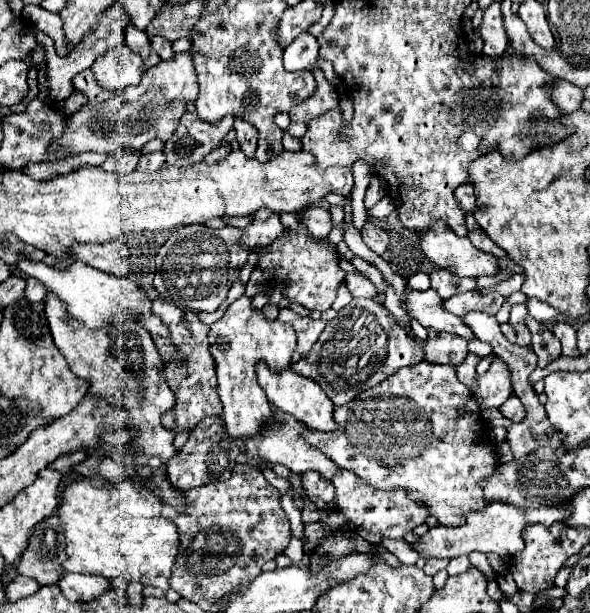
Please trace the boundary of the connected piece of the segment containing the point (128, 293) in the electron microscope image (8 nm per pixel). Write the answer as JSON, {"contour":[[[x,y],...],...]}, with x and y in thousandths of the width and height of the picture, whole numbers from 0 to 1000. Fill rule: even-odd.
{"contour":[[[42,421],[29,431],[29,440],[36,444],[39,454],[56,450],[69,463],[76,463],[83,476],[97,480],[107,493],[114,493],[117,512],[151,535],[178,535],[192,525],[215,522],[219,512],[239,512],[236,519],[246,529],[246,535],[256,542],[273,584],[276,587],[297,587],[297,571],[293,571],[290,558],[283,555],[283,535],[273,529],[273,522],[266,515],[256,512],[256,489],[246,483],[246,476],[225,457],[202,454],[202,450],[192,450],[192,447],[178,447],[171,440],[147,434],[137,424],[127,427],[124,434],[117,434],[114,440],[97,440],[90,434],[73,431],[73,427],[56,427],[56,424]]]}

